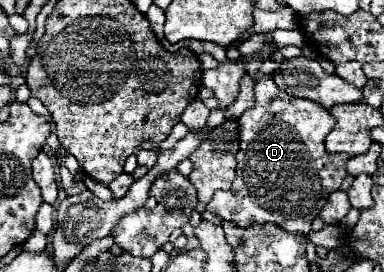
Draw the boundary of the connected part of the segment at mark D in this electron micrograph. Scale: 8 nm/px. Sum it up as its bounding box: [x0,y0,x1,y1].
[208,76,346,234]

